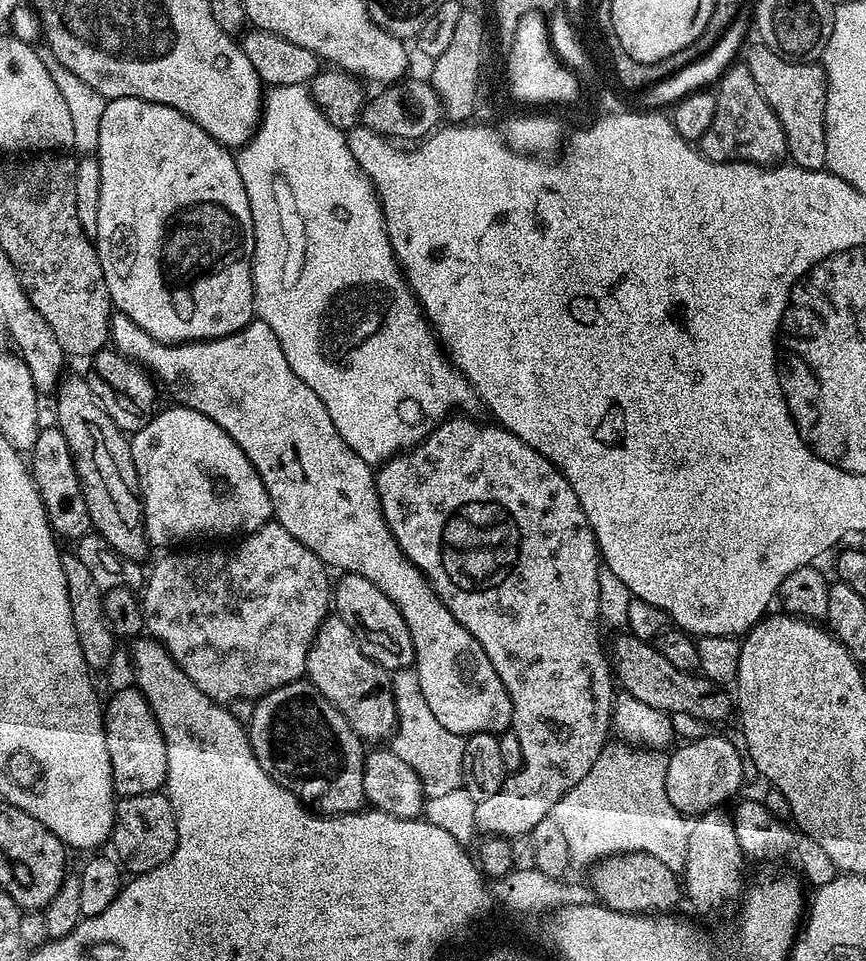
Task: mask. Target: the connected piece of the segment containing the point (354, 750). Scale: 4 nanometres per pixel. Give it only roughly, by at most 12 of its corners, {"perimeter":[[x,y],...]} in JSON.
{"perimeter":[[304,678],[255,701],[258,766],[325,818],[365,807],[365,745]]}

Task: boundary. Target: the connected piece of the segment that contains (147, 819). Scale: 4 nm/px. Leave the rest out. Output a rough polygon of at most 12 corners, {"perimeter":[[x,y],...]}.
{"perimeter":[[163,791],[117,799],[110,845],[129,873],[174,854]]}

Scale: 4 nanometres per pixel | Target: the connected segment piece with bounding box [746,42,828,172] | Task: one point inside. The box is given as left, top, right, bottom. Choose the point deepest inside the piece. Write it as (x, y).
(797, 90)

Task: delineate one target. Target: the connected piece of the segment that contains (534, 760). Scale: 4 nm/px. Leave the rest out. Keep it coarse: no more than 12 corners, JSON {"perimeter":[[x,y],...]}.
{"perimeter":[[495,423],[379,465],[384,526],[486,650],[532,834],[598,762],[596,535]]}

